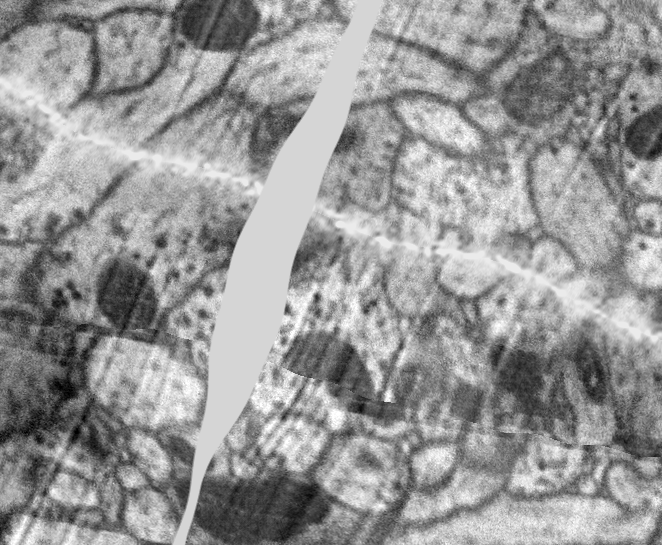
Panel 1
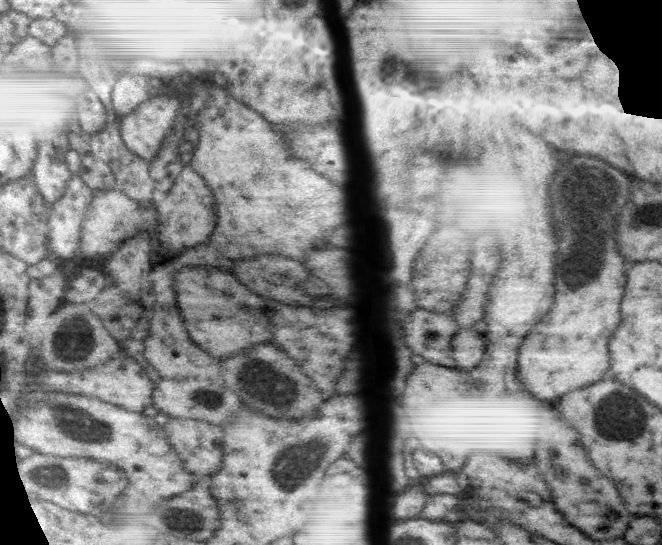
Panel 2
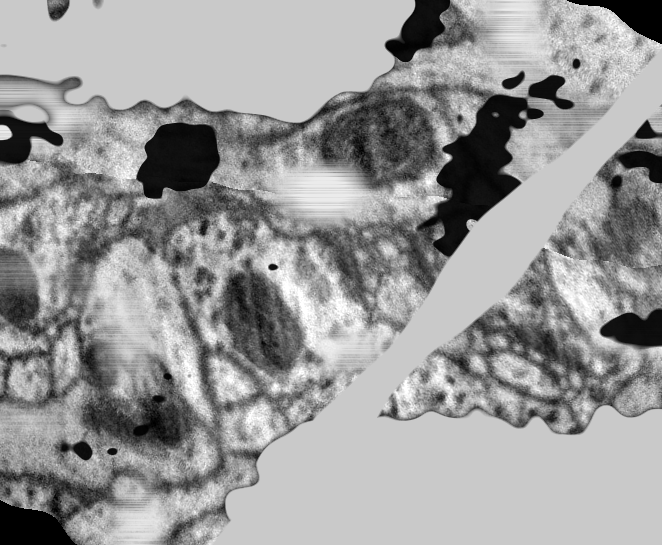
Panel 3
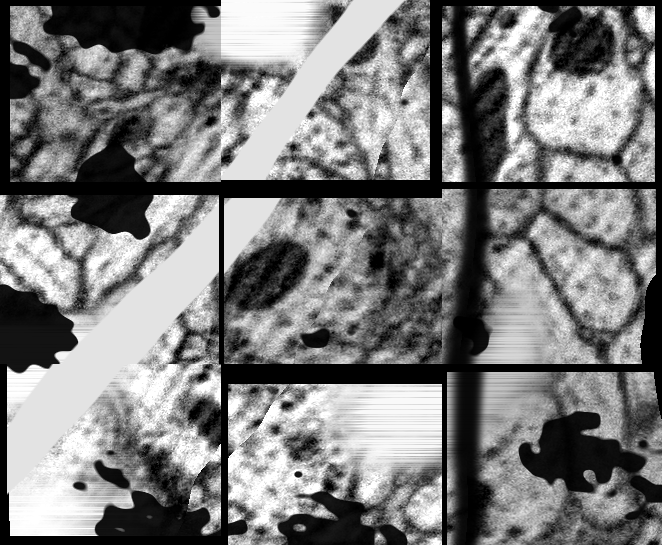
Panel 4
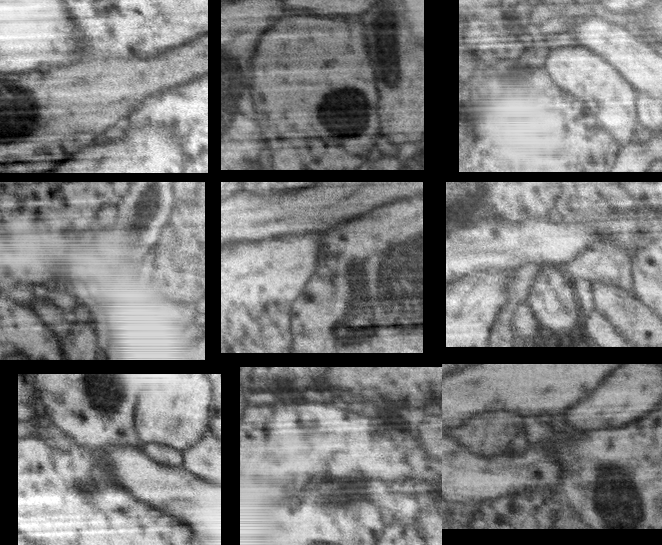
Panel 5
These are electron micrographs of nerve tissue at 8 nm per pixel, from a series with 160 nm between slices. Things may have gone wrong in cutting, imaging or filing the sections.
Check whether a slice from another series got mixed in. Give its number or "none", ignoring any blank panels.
2

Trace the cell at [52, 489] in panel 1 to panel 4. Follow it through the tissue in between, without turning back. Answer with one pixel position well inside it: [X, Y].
[130, 79]

